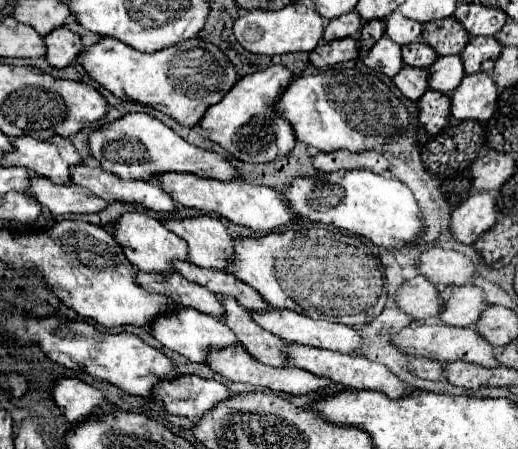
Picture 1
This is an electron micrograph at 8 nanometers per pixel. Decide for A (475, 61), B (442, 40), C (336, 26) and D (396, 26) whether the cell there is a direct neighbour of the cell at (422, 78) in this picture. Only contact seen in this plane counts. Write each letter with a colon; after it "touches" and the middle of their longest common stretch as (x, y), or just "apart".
A: apart
B: apart
C: apart
D: apart

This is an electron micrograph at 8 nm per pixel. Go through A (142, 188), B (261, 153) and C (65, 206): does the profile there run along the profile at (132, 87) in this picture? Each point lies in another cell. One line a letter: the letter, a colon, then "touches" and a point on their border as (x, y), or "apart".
A: apart
B: touches (218, 102)
C: apart

